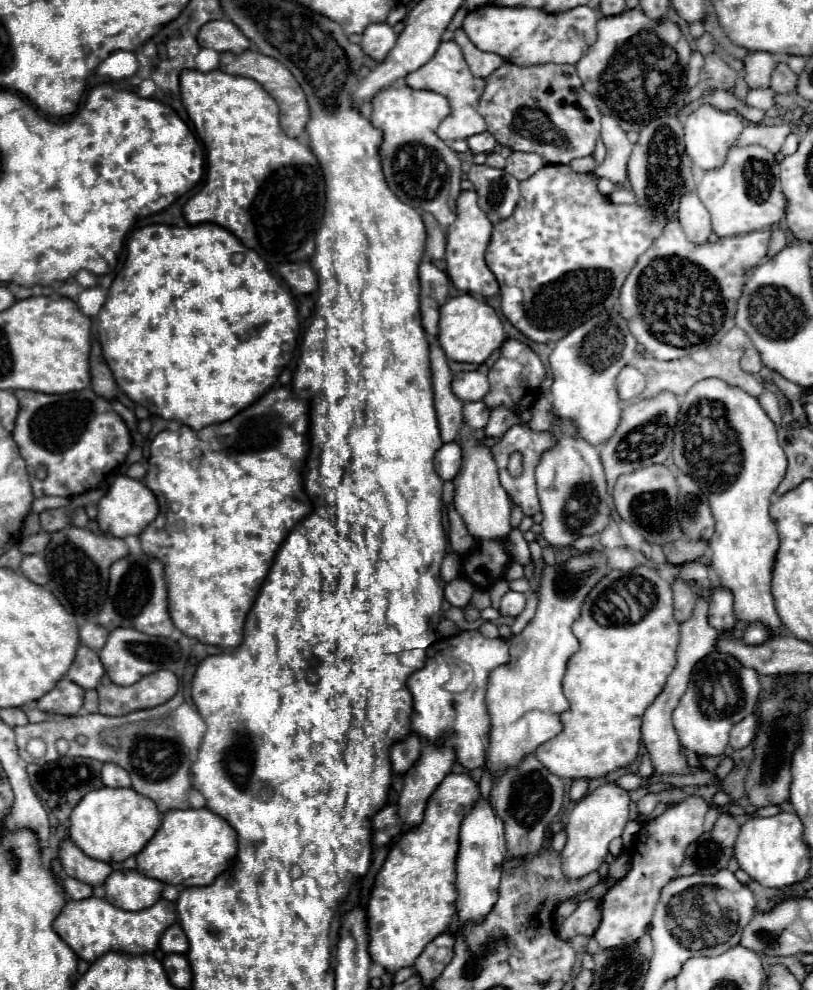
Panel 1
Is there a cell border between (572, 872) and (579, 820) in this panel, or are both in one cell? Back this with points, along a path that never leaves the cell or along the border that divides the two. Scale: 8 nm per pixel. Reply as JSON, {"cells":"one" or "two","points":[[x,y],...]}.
{"cells":"one","points":[[576,856]]}

